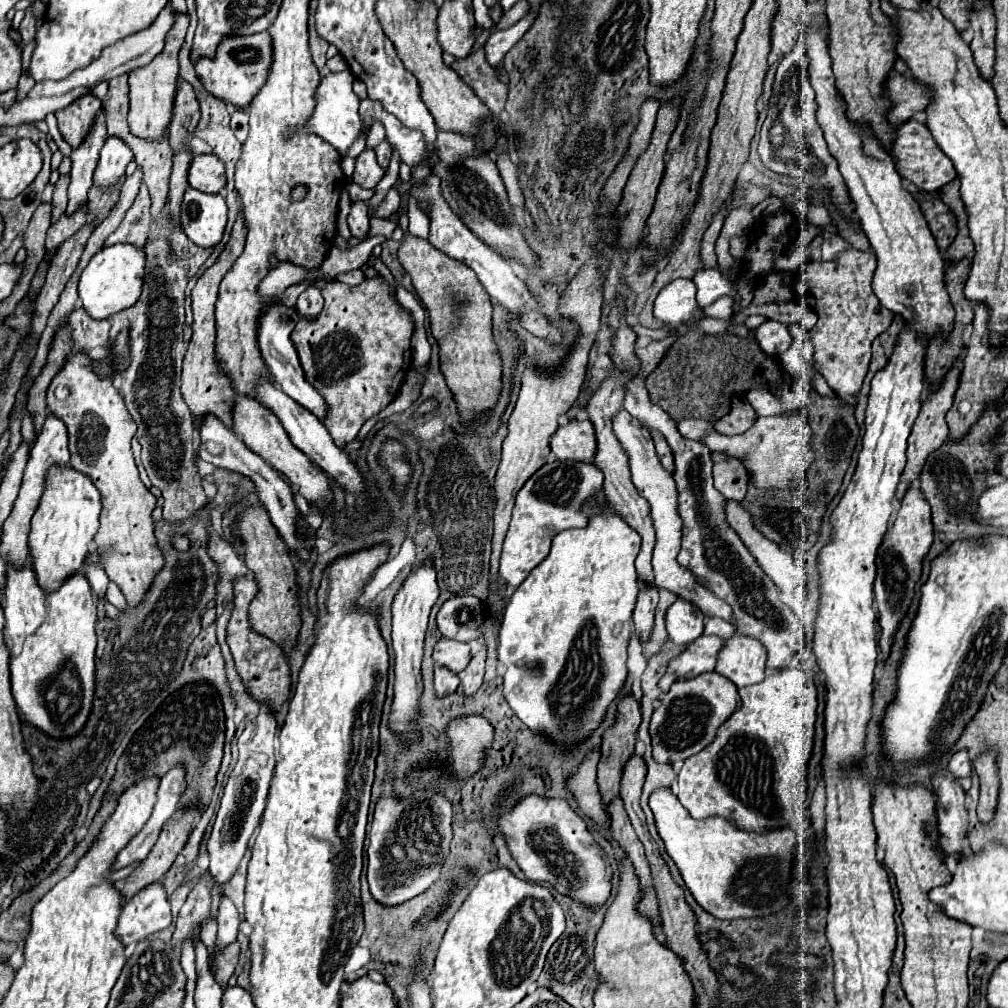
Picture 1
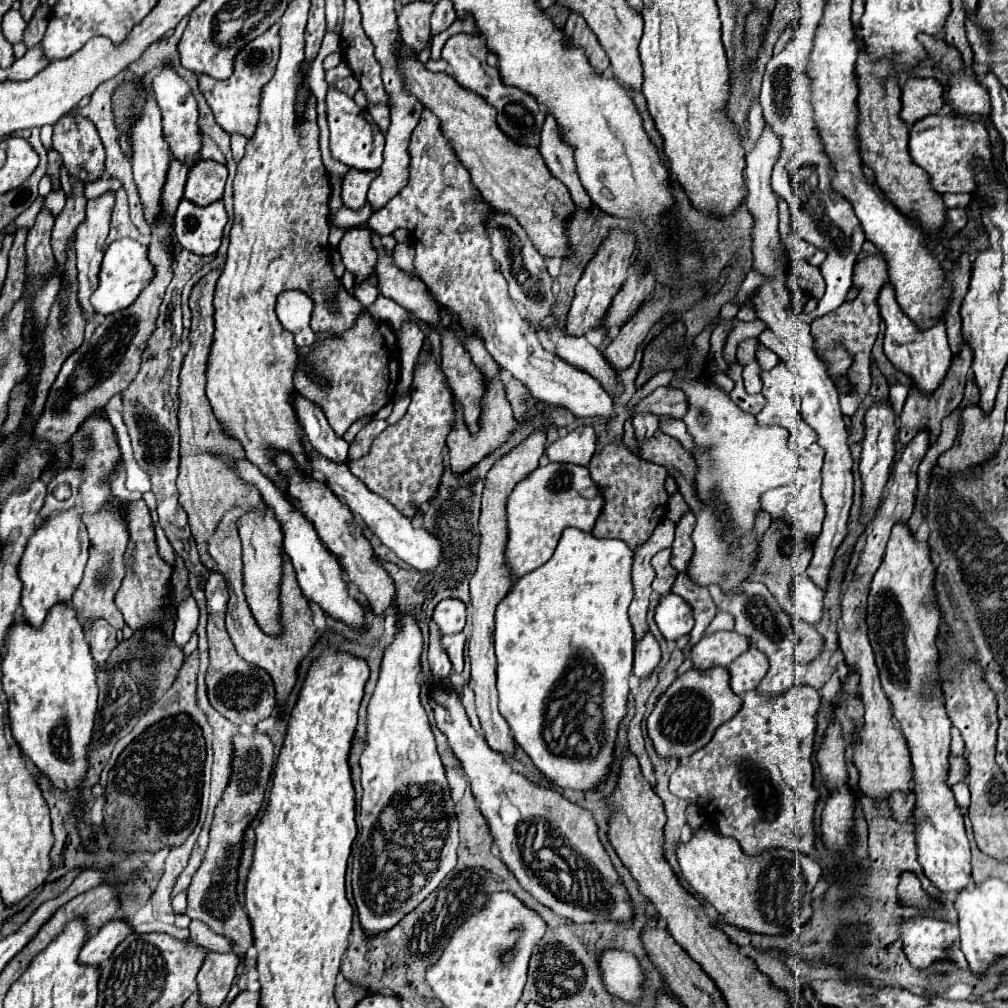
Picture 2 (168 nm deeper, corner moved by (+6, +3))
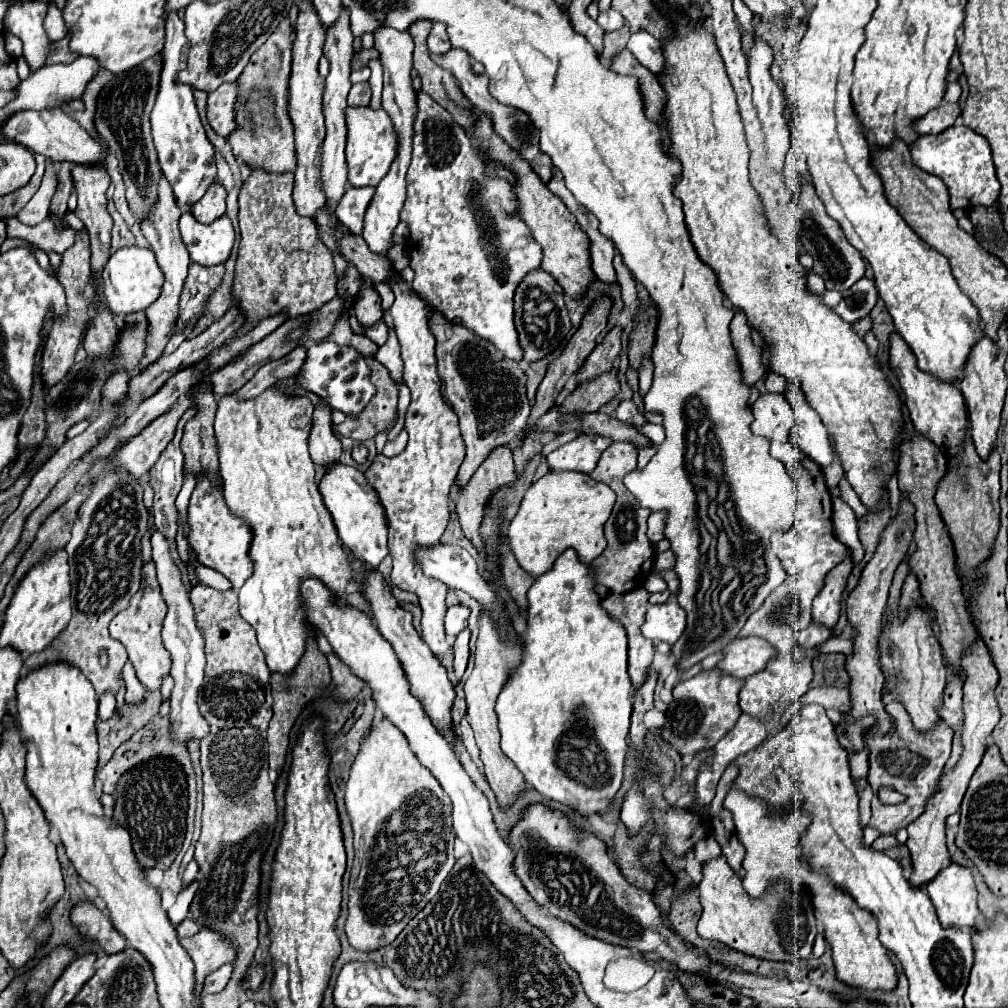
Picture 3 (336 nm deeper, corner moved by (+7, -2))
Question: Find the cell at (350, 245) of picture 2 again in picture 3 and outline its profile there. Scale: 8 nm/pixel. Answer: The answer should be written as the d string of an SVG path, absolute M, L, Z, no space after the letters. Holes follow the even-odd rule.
M365 282L361 292L357 294L357 308L353 308L357 320L361 326L373 326L375 322L381 320L383 310L381 310L381 298L373 290L371 282Z

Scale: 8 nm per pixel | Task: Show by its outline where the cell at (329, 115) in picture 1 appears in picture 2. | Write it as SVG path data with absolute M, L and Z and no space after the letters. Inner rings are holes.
M328 89L326 95L326 119L330 129L330 153L334 159L346 163L348 167L376 171L382 165L382 151L384 151L384 137L372 139L372 125L368 123L366 111L360 109L352 97L344 95L342 91Z

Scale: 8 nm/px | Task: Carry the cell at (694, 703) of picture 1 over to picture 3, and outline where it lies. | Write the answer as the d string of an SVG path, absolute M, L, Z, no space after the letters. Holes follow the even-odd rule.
M719 668L703 670L701 674L681 680L673 688L673 702L667 710L667 724L661 730L665 742L669 742L679 754L697 754L713 748L737 722L741 716L739 708L739 690L743 680L725 674Z

